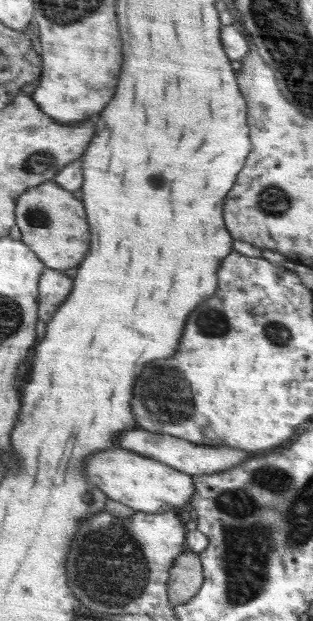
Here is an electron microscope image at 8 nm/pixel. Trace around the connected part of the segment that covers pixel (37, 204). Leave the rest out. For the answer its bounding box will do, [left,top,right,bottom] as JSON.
[16,180,91,271]

